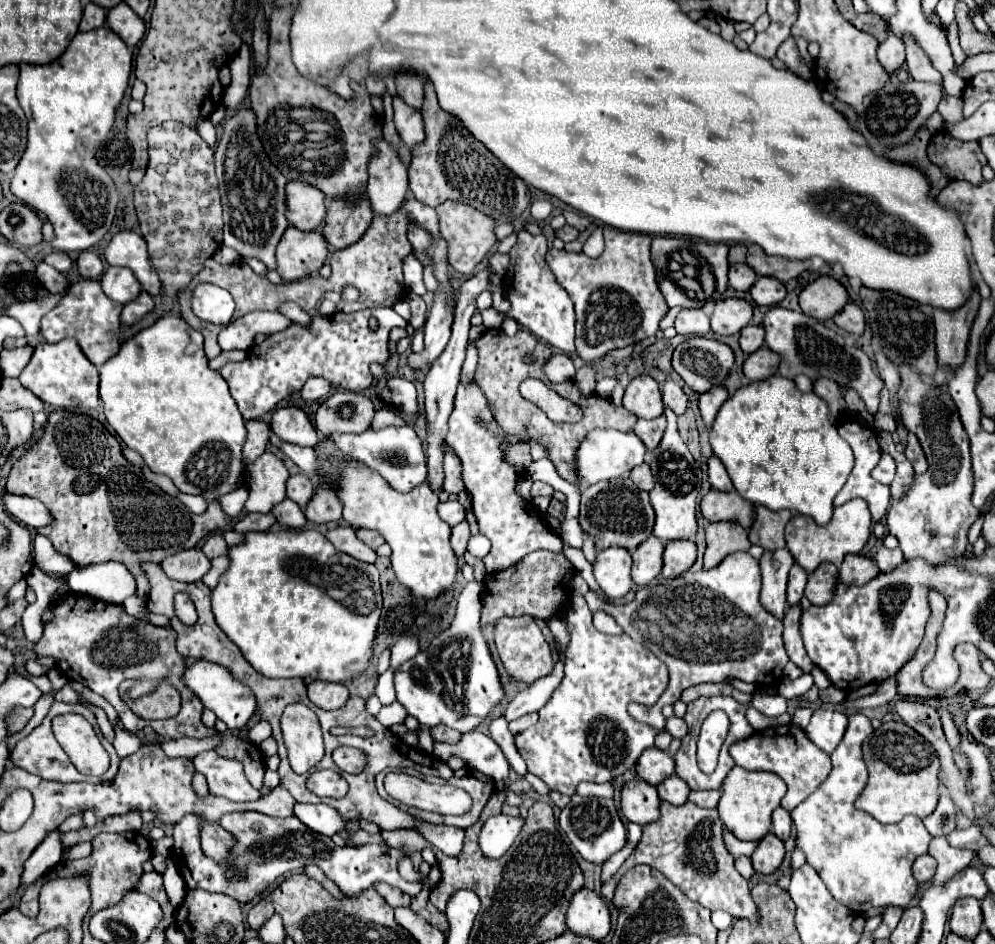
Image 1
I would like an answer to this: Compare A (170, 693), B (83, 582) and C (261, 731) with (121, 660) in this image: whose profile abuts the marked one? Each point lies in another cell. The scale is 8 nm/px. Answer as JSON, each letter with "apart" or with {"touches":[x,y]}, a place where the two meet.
{"A":{"touches":[154,689]},"B":{"touches":[96,597]},"C":{"touches":[247,738]}}

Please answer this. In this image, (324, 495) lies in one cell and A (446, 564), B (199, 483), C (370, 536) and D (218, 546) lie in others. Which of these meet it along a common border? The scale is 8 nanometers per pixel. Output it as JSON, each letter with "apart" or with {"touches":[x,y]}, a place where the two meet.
{"A":{"touches":[337,498]},"B":"apart","C":"apart","D":"apart"}

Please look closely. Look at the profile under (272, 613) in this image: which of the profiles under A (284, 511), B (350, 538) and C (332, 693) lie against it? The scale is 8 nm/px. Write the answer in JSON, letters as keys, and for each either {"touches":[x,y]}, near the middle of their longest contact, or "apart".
{"A":{"touches":[296,528]},"B":{"touches":[342,551]},"C":{"touches":[329,681]}}

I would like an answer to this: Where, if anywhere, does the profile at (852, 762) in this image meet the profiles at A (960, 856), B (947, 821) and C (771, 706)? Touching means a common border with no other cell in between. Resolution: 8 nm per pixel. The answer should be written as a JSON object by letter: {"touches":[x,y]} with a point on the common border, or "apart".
{"A":{"touches":[928,845]},"B":{"touches":[926,828]},"C":"apart"}

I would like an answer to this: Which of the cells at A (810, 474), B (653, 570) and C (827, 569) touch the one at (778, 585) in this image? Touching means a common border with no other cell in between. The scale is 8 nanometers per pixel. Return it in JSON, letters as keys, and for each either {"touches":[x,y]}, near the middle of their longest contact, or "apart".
{"A":"apart","B":"apart","C":"apart"}

